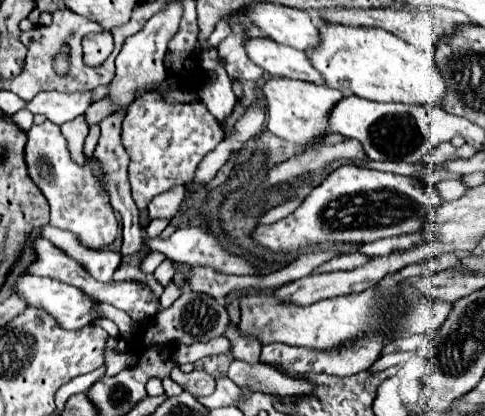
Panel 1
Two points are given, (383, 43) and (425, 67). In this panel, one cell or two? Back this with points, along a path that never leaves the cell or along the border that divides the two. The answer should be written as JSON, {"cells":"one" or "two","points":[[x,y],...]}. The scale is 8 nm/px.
{"cells":"one","points":[[405,53]]}

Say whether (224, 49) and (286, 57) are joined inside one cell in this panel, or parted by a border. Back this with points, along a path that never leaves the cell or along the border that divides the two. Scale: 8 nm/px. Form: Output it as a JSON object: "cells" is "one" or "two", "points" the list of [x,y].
{"cells":"two","points":[[248,37],[244,43],[245,52],[249,60],[254,62],[259,68],[262,68],[264,73]]}

